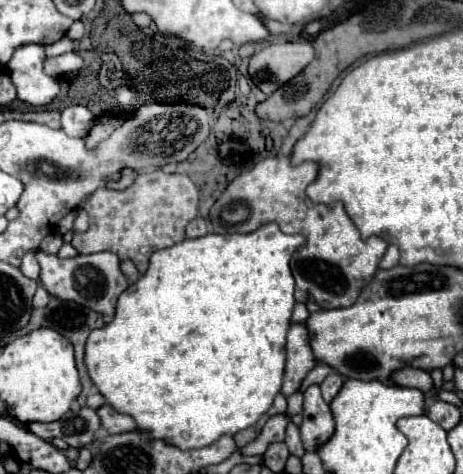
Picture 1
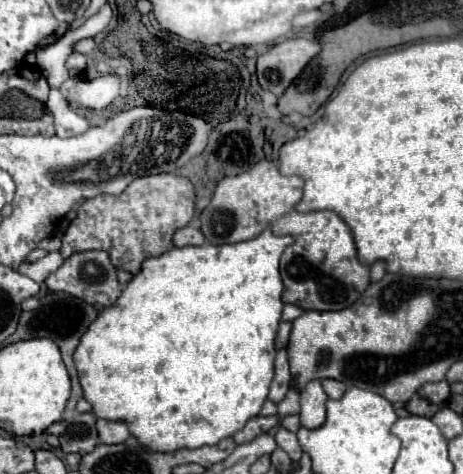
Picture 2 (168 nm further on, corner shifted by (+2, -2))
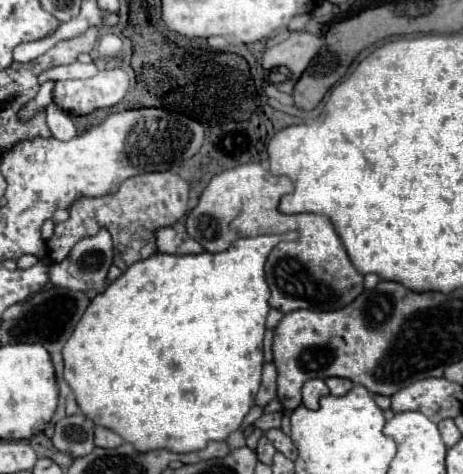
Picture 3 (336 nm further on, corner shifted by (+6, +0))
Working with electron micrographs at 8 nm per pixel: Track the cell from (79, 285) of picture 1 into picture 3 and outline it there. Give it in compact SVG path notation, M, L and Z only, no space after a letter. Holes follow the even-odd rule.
M103 229L93 237L85 237L81 239L71 253L67 255L65 261L61 263L53 263L49 269L49 281L57 287L63 289L71 289L71 291L93 291L93 293L101 293L107 287L107 271L111 267L113 261L113 243L111 243L111 235Z

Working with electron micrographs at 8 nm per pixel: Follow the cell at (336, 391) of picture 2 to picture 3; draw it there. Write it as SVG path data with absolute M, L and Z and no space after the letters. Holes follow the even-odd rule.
M339 377L325 379L325 383L327 383L327 387L329 387L331 395L345 395L345 393L353 387L353 383L351 383L349 379L339 379Z

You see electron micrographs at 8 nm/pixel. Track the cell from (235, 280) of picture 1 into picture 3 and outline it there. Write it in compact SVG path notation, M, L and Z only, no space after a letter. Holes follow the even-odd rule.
M257 235L257 237L241 237L231 243L229 249L221 253L195 253L195 255L169 255L155 253L145 261L133 263L117 281L113 281L103 295L95 295L89 303L85 315L77 323L71 339L65 345L65 381L75 393L79 409L93 419L95 425L103 425L119 433L125 441L129 441L137 451L153 451L153 449L169 449L173 453L189 453L199 451L207 445L207 441L225 441L229 433L237 431L245 419L245 415L255 405L255 395L261 385L261 367L263 367L263 337L265 337L265 319L269 313L269 285L265 279L265 261L269 251L281 241L281 235Z

